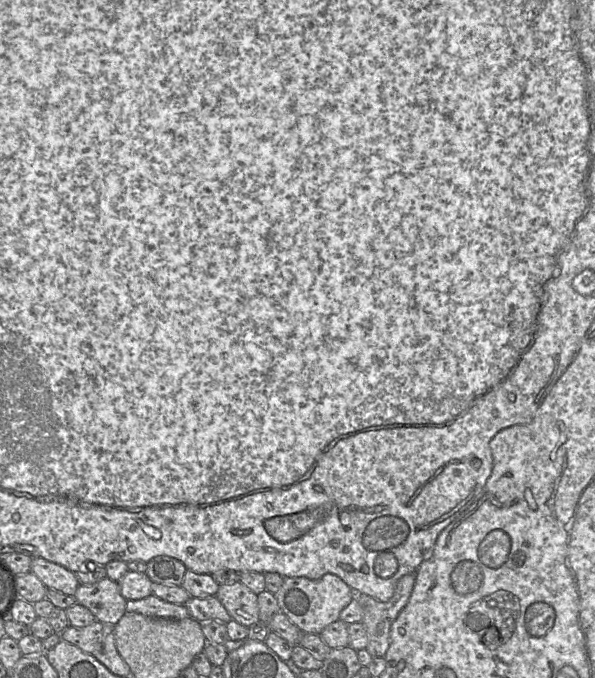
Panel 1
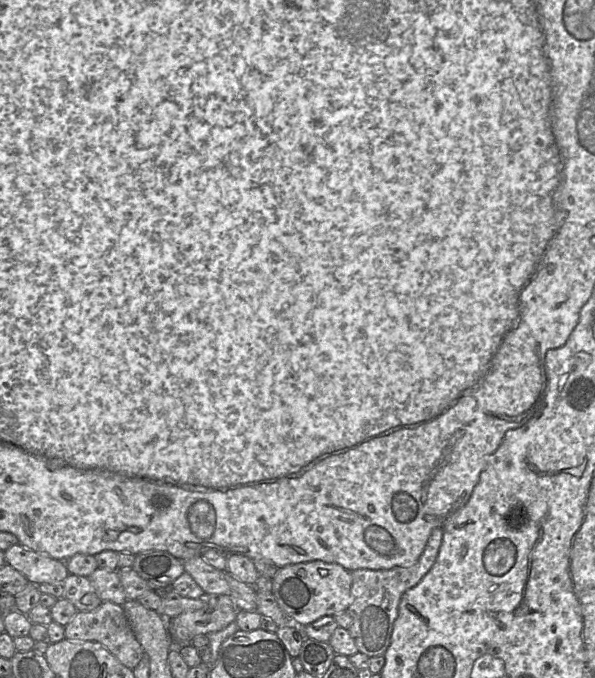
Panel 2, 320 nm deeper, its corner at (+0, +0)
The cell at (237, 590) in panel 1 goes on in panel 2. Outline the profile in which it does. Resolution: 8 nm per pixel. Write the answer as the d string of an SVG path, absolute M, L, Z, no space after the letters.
M202 556L183 561L185 571L202 588L205 595L230 595L228 574L209 565Z

